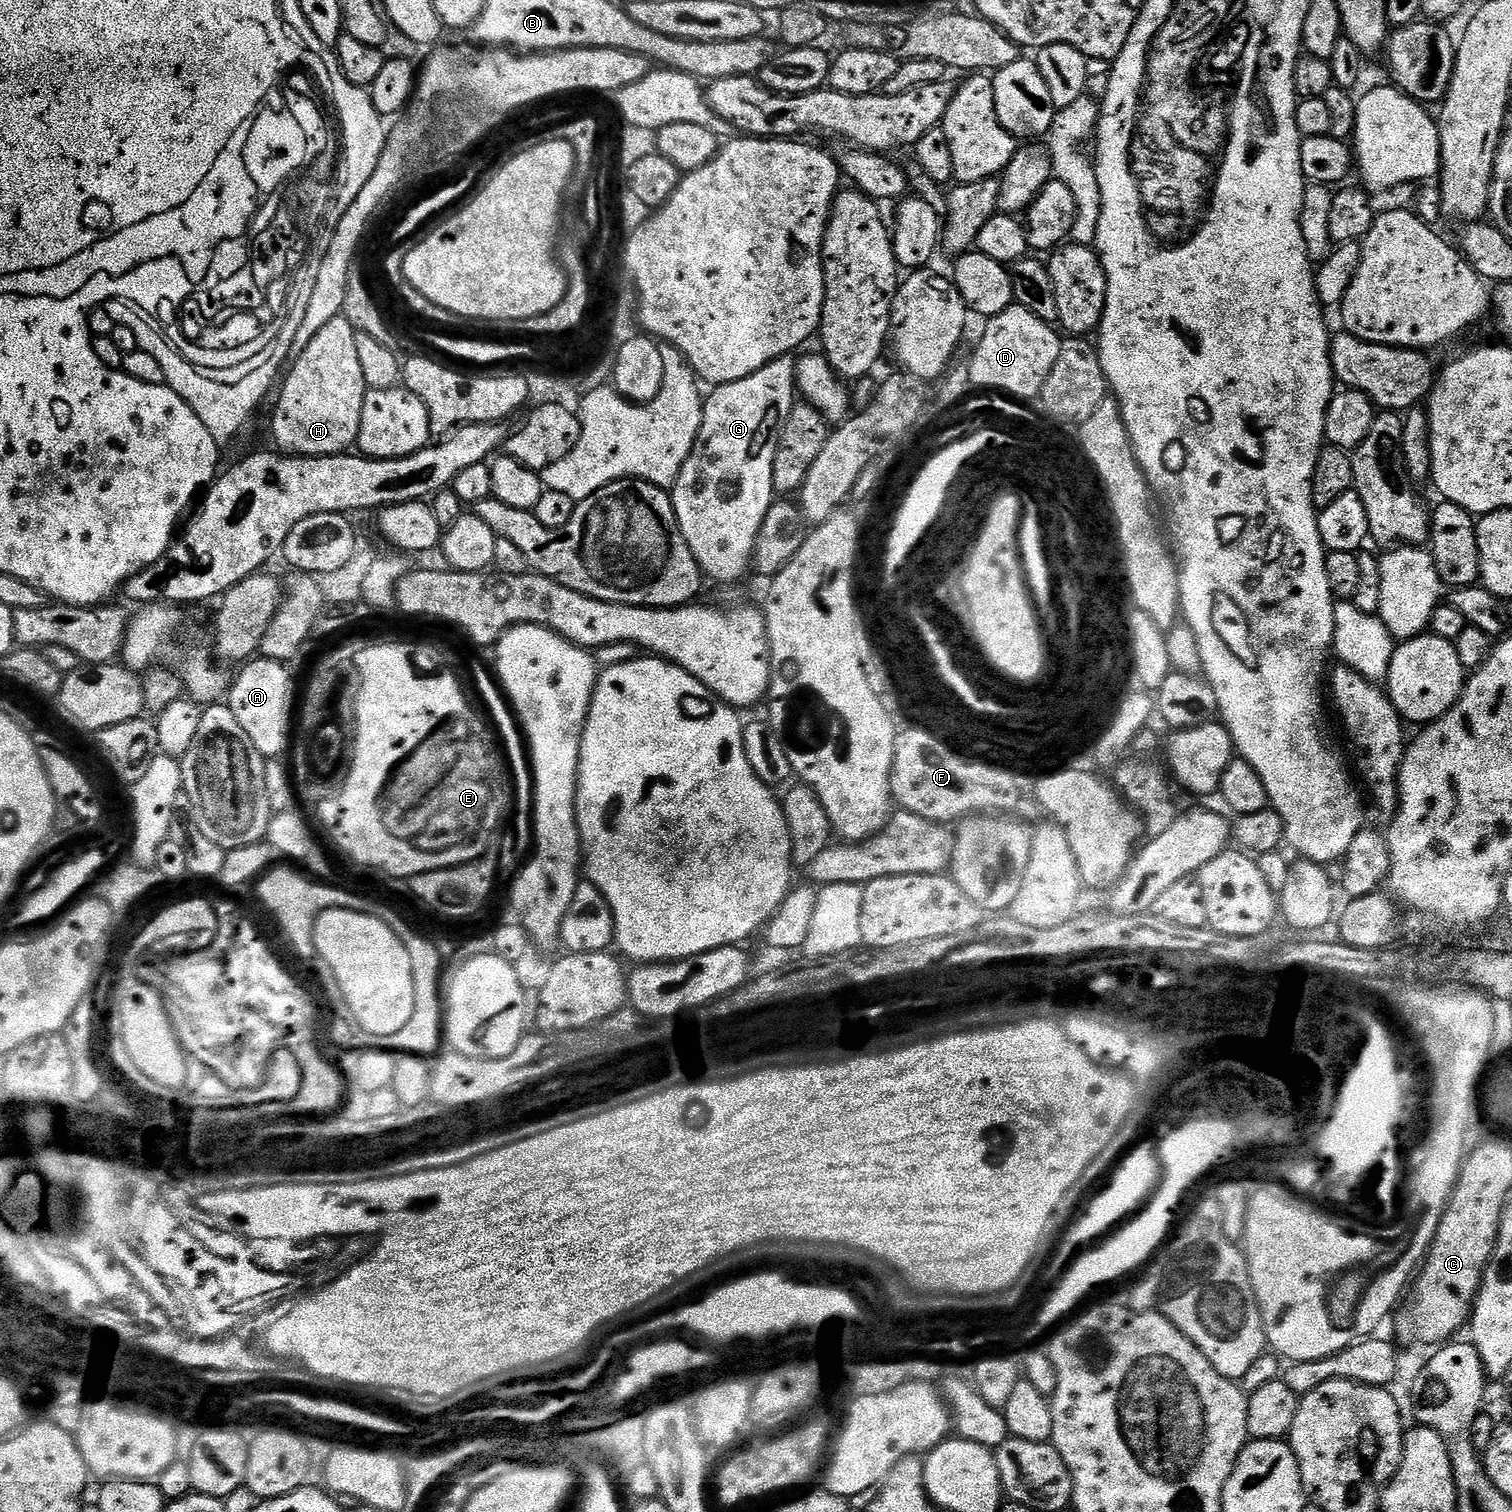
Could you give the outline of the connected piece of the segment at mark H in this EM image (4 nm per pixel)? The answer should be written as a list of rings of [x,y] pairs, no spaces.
[[[343,314],[334,318],[315,336],[310,346],[291,361],[282,383],[280,397],[272,412],[272,440],[277,449],[286,456],[339,456],[355,445],[358,430],[362,426],[362,402],[369,386],[362,378],[362,365],[358,359],[357,330]]]

